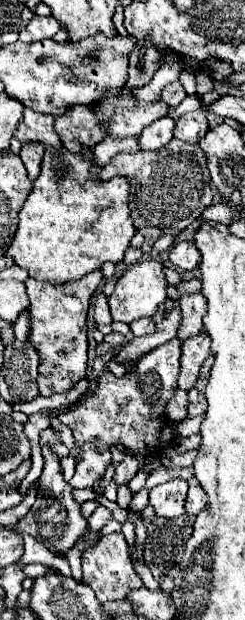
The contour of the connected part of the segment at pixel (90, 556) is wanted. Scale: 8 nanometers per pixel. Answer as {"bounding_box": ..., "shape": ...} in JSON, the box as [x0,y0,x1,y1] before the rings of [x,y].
{"bounding_box":[82,534,142,604],"shape":[[[110,534],[110,536],[100,538],[100,542],[92,550],[84,552],[82,568],[84,568],[82,582],[86,582],[96,592],[96,598],[102,604],[108,600],[124,600],[128,592],[142,588],[142,580],[138,578],[138,574],[132,568],[132,562],[128,556],[128,544],[122,534]]]}

